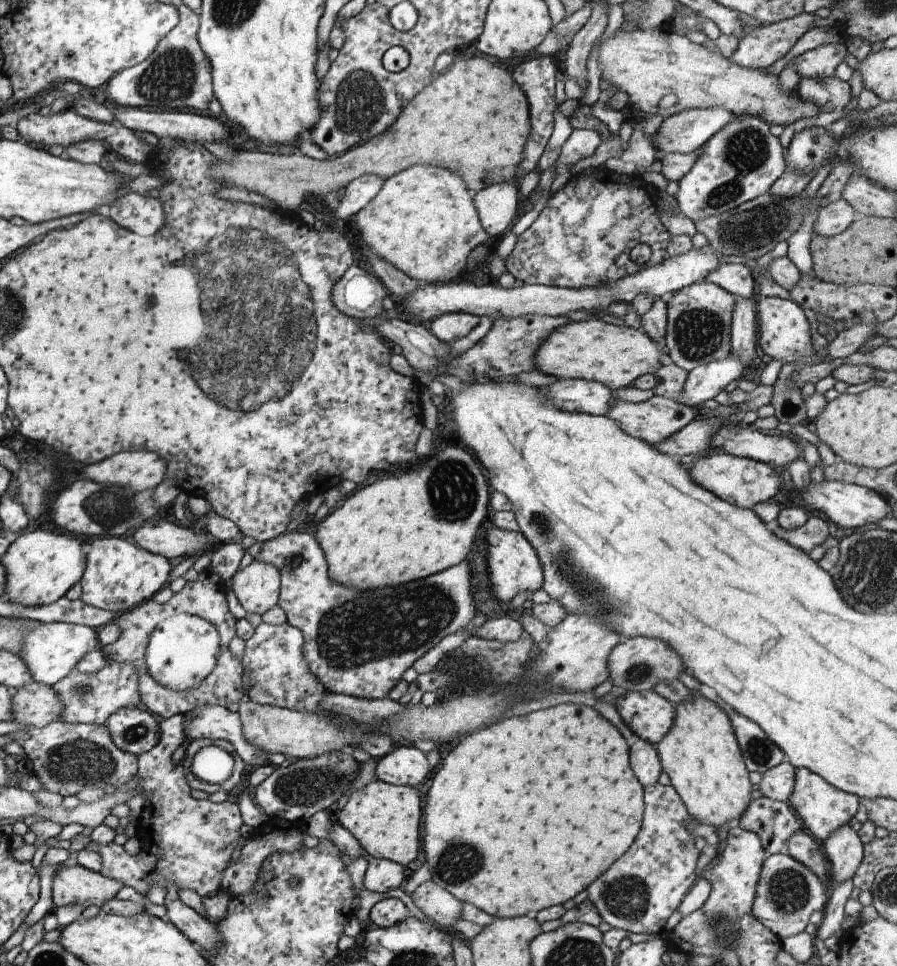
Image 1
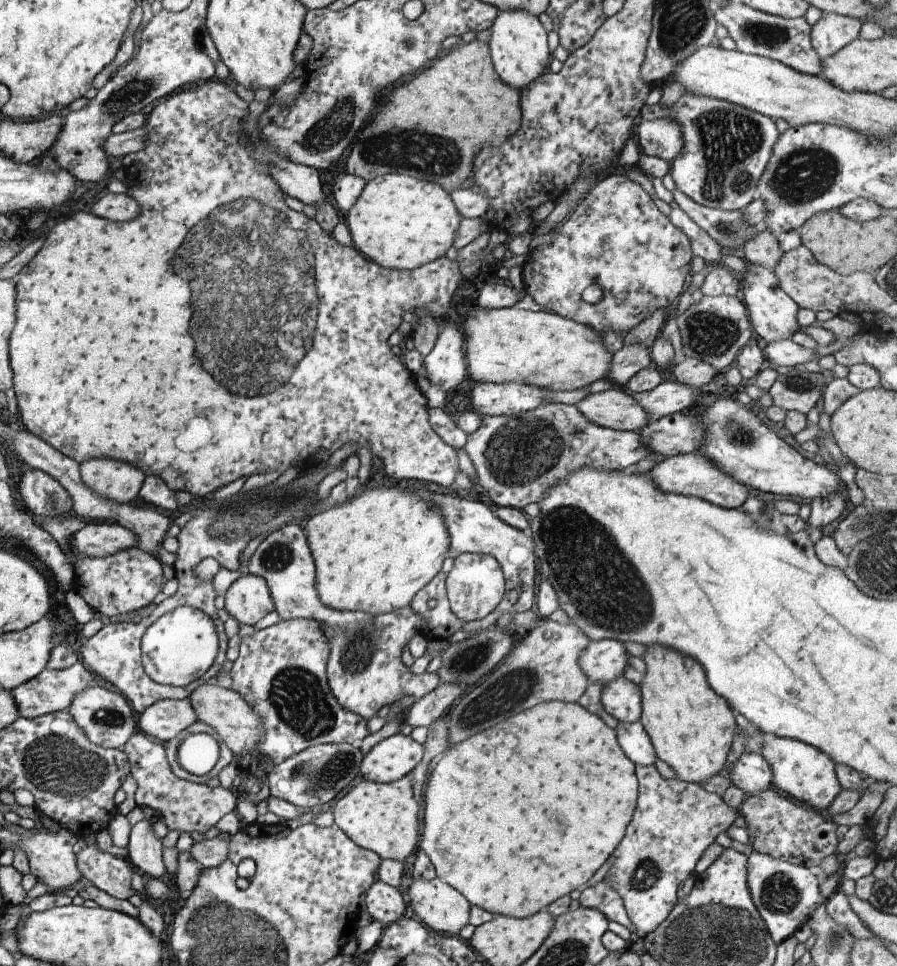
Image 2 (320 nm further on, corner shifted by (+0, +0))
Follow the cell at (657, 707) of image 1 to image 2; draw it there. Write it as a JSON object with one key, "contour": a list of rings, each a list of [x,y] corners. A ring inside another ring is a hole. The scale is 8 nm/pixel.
{"contour":[[[620,675],[603,685],[601,701],[604,710],[618,722],[638,721],[642,712],[639,685]]]}

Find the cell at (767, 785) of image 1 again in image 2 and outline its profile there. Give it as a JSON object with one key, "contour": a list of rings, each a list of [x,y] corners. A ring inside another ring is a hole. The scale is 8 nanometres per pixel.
{"contour":[[[744,751],[728,768],[731,784],[742,788],[749,795],[772,787],[770,765],[760,754]]]}

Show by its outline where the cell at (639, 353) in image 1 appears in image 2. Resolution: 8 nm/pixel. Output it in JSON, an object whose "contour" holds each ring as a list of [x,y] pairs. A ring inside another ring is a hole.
{"contour":[[[518,307],[469,310],[461,328],[465,335],[465,364],[468,378],[478,383],[526,383],[548,391],[576,390],[604,379],[613,355],[606,352],[603,338],[592,327],[578,324],[555,312],[531,311]]]}

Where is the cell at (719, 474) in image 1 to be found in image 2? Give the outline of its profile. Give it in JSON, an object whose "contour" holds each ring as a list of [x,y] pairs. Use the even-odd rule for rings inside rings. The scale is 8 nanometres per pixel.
{"contour":[[[699,452],[666,457],[656,462],[649,476],[662,492],[696,497],[725,509],[740,509],[749,494],[752,494],[749,487],[721,471],[712,460],[709,461]]]}

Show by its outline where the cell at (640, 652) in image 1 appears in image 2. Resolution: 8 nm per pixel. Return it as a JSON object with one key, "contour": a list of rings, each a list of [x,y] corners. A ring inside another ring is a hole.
{"contour":[[[602,639],[592,641],[583,648],[578,655],[578,664],[582,672],[587,676],[590,682],[608,684],[611,680],[617,679],[618,676],[624,676],[623,670],[626,668],[629,654],[621,641],[614,639]]]}

